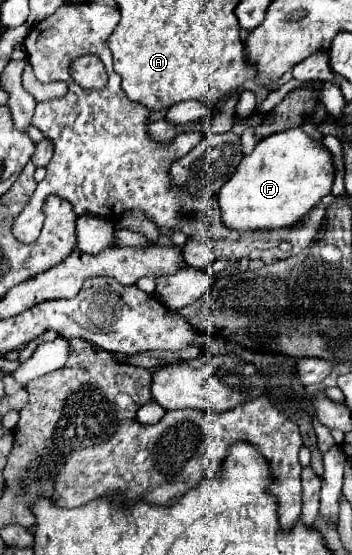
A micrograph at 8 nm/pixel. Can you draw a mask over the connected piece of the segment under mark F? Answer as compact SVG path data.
M289 128L263 138L249 156L243 156L235 174L219 192L223 224L231 230L275 230L299 222L323 196L331 194L335 162L325 144L313 140L303 128Z

